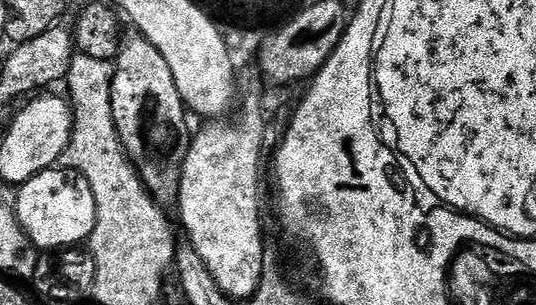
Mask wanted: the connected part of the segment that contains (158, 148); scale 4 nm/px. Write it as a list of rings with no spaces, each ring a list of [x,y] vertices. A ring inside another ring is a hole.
[[[138,33],[122,36],[119,53],[113,60],[114,75],[112,77],[113,121],[117,125],[119,140],[128,155],[137,164],[139,176],[147,186],[148,193],[155,198],[156,203],[164,209],[174,208],[179,202],[179,186],[183,162],[187,156],[185,138],[189,112],[183,106],[181,93],[177,93],[177,81],[173,81],[173,69],[169,69],[169,61],[161,57],[161,53]]]

